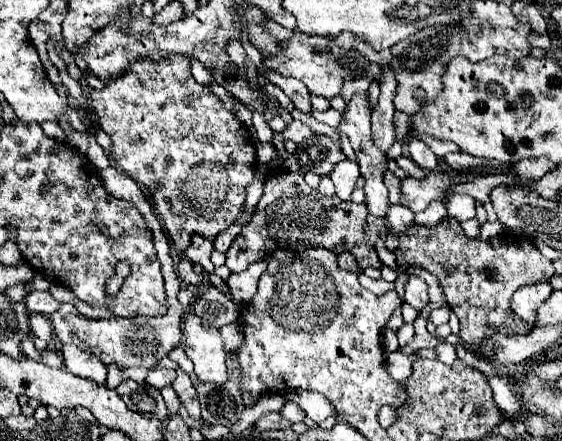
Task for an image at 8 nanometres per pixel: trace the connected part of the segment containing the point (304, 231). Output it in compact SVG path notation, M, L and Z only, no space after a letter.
M275 168L265 178L265 188L253 218L243 226L241 234L227 250L227 268L231 272L243 272L249 264L267 260L275 250L303 250L309 246L323 246L335 254L351 252L361 270L373 266L381 268L373 246L365 242L363 226L367 218L367 206L355 202L343 202L337 196L323 196L317 188L307 186L301 174L293 174L285 168Z

